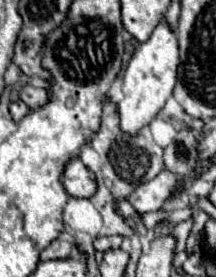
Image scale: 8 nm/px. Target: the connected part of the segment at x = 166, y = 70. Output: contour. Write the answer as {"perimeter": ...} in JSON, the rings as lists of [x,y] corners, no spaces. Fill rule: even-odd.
{"perimeter":[[[161,22],[153,30],[151,38],[137,48],[137,52],[129,60],[129,66],[123,74],[123,100],[117,104],[121,132],[135,136],[143,126],[147,126],[159,114],[165,100],[173,92],[177,66],[179,66],[177,36],[169,30],[165,22]]]}

